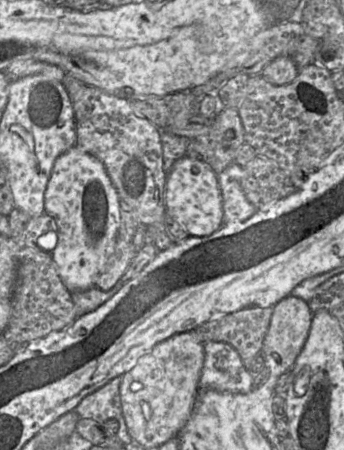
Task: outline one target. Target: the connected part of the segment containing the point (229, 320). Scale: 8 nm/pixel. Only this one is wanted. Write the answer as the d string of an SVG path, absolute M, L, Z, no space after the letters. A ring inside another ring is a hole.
M273 307L243 308L203 323L194 329L194 333L202 342L218 341L231 345L248 370L255 355L262 352L272 313Z

